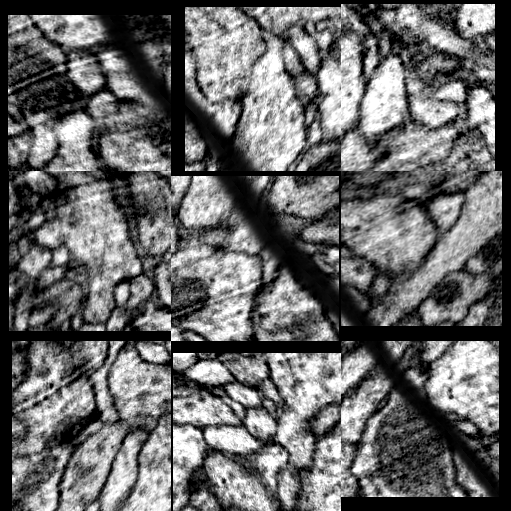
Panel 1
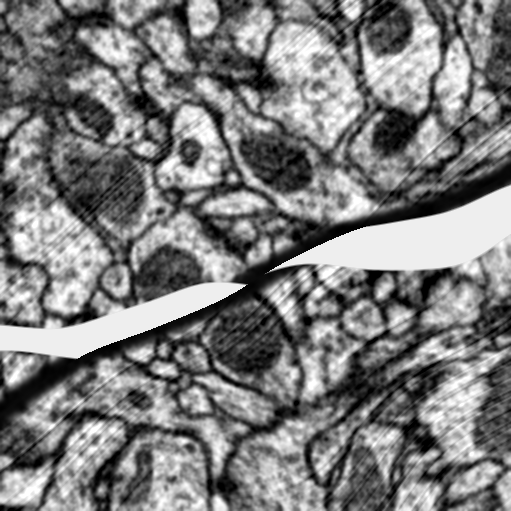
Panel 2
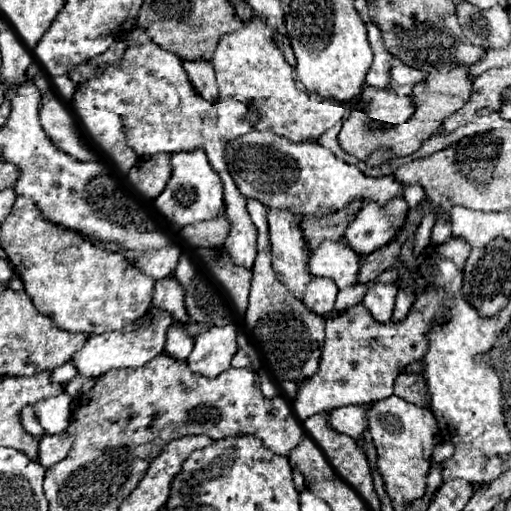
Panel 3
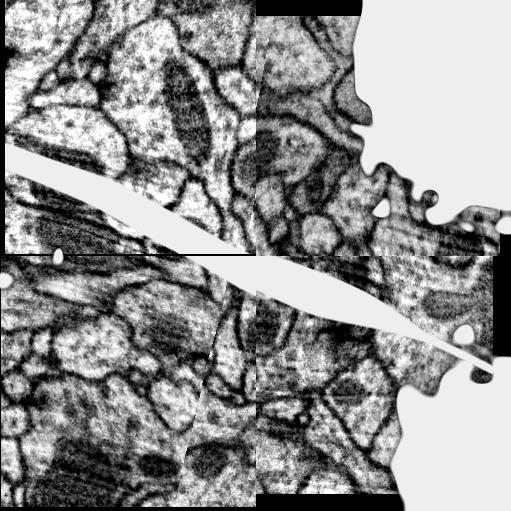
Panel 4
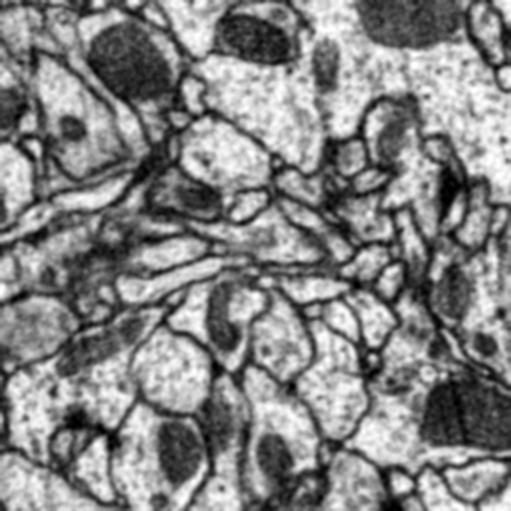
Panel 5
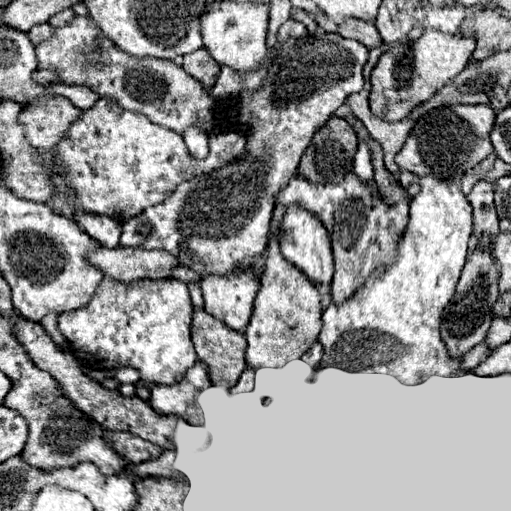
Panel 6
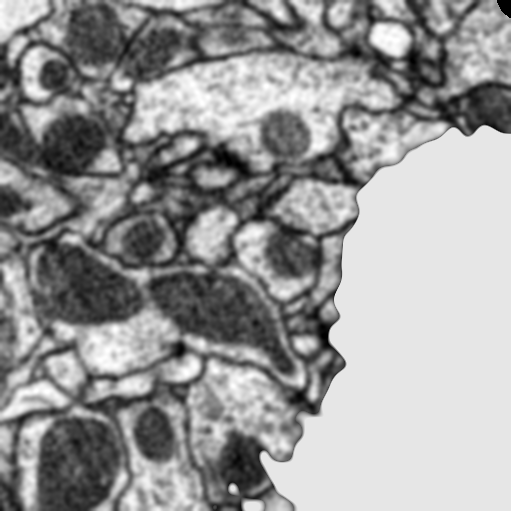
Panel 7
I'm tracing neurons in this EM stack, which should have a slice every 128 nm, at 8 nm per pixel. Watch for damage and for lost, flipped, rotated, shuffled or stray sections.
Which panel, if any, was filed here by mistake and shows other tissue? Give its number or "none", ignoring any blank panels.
none

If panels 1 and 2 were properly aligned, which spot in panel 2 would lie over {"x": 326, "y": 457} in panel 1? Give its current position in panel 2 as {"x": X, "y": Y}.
{"x": 276, "y": 467}

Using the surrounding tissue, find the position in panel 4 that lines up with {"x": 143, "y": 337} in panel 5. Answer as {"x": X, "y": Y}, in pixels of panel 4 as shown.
{"x": 186, "y": 162}

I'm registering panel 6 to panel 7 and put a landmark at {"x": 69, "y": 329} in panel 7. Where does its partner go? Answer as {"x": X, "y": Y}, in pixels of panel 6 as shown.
{"x": 276, "y": 48}

